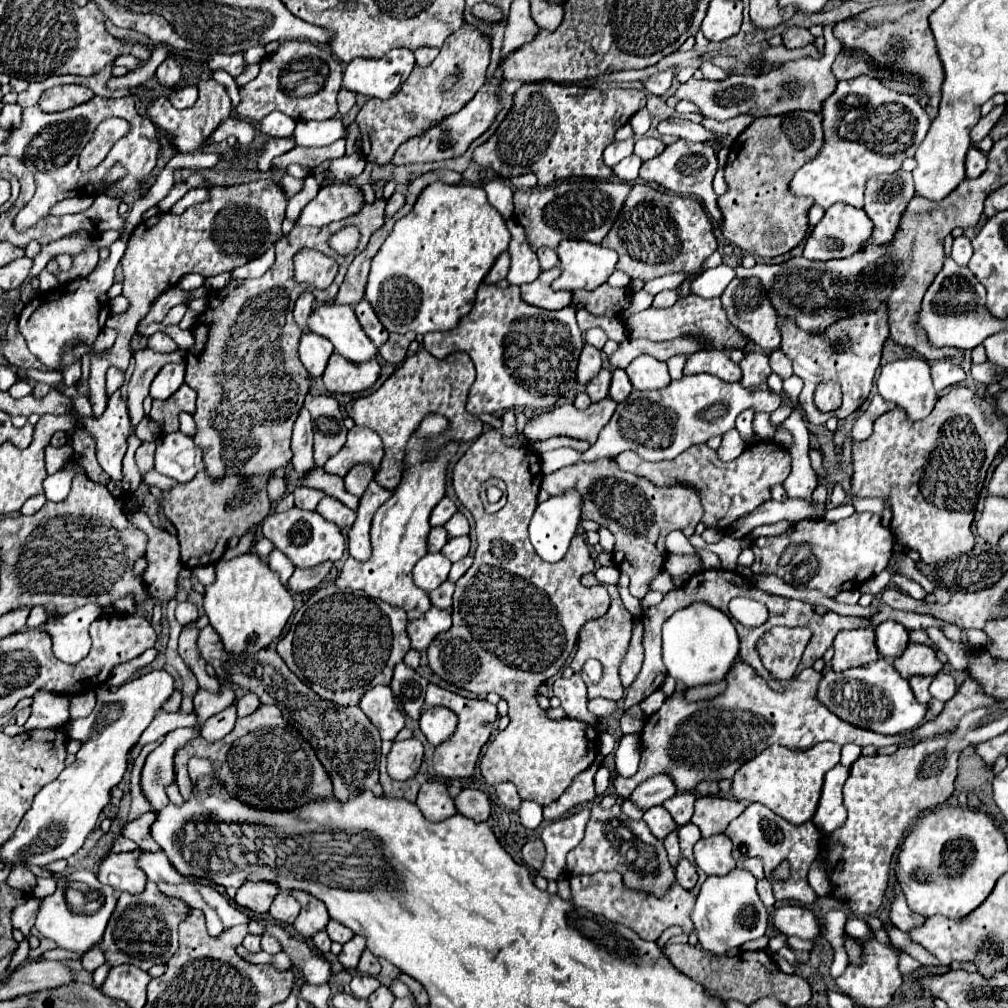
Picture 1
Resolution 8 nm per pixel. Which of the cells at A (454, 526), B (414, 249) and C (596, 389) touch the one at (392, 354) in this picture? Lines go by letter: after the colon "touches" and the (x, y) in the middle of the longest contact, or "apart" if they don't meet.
A: apart
B: touches (403, 333)
C: apart

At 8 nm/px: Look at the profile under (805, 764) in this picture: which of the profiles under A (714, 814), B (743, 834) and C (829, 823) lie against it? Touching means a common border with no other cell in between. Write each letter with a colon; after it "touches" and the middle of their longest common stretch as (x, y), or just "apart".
A: touches (740, 800)
B: touches (779, 815)
C: touches (822, 789)

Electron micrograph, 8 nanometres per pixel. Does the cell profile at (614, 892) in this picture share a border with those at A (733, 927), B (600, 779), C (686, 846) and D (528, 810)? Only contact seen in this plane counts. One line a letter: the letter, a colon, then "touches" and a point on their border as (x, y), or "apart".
A: touches (690, 913)
B: apart
C: apart
D: apart

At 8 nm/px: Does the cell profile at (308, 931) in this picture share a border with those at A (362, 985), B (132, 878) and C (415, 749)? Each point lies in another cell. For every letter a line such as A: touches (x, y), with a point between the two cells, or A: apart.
A: apart
B: apart
C: apart

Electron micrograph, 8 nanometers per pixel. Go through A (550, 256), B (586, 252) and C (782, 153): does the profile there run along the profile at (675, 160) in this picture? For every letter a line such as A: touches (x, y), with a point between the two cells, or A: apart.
A: apart
B: apart
C: touches (718, 208)

